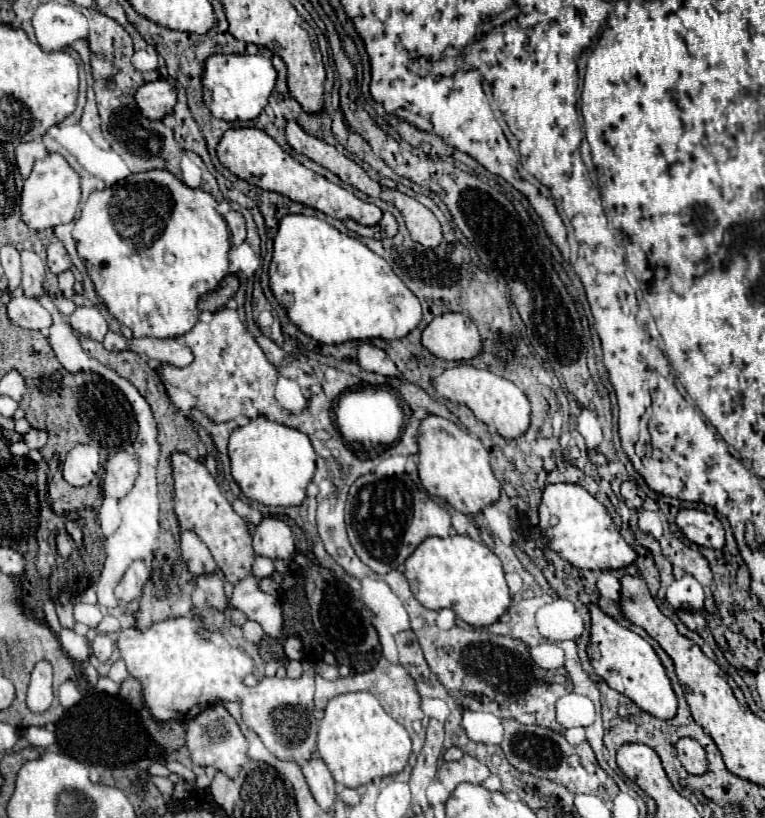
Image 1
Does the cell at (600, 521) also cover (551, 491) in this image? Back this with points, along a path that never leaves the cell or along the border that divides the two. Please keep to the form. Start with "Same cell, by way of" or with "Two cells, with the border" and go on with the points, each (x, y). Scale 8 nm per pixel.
Same cell, by way of (575, 508)

